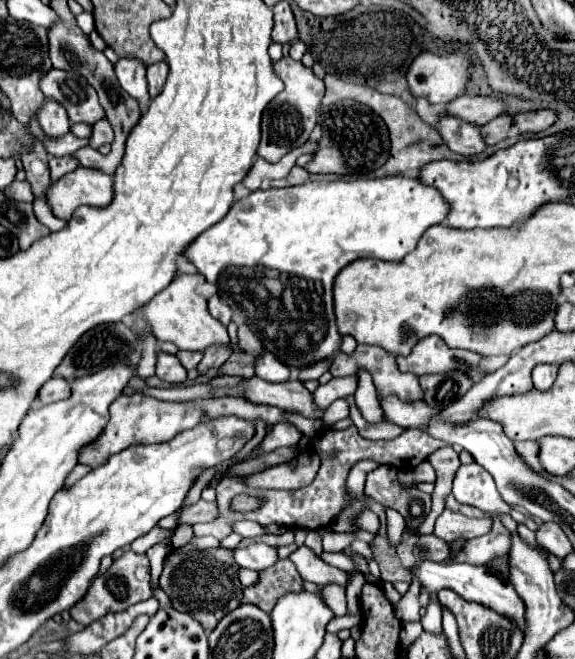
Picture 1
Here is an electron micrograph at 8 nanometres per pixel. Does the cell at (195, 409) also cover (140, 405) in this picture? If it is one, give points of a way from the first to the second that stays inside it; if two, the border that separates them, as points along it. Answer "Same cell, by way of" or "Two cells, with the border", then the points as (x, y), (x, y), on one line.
Same cell, by way of (167, 408)

